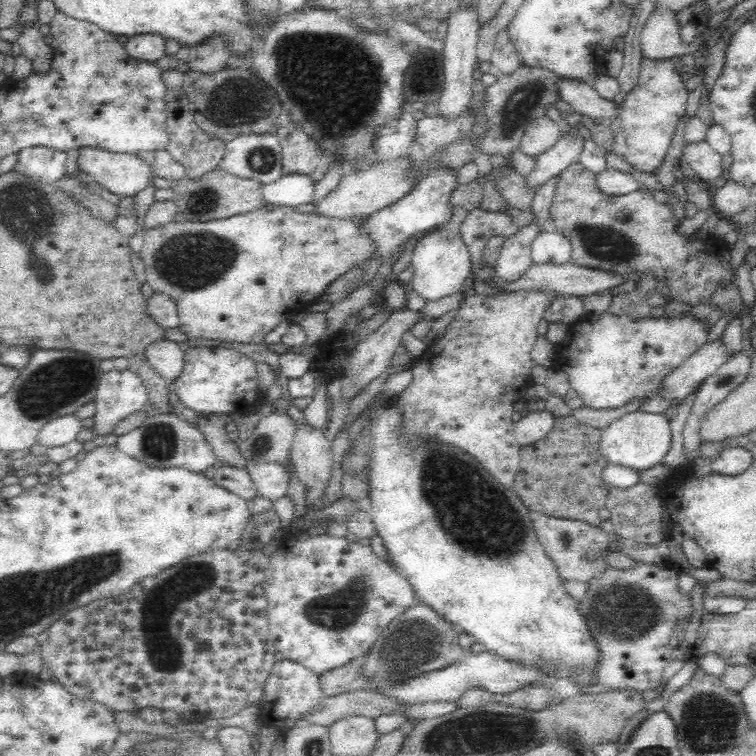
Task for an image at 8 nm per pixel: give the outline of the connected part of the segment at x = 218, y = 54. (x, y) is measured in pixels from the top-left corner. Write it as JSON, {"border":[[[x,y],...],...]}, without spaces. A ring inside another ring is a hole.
{"border":[[[216,38],[209,40],[208,43],[190,48],[187,65],[192,72],[210,74],[222,71],[227,66],[229,58],[230,52],[224,40]]]}

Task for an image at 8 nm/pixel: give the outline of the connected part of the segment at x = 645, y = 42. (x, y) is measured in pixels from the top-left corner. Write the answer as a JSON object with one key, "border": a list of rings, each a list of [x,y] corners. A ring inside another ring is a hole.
{"border":[[[664,9],[654,11],[640,36],[643,59],[680,60],[681,56],[688,55],[690,50],[682,46],[679,32],[676,13]]]}

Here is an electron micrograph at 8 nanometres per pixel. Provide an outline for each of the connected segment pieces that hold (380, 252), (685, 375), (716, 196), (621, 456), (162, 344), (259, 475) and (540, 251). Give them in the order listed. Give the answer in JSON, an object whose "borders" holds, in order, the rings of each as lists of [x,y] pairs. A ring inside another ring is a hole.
{"borders":[[[[449,168],[432,170],[430,174],[419,181],[418,186],[412,188],[412,192],[402,200],[398,200],[391,207],[384,208],[370,215],[370,220],[366,220],[362,227],[375,236],[378,243],[376,256],[372,260],[380,257],[382,263],[387,262],[394,250],[402,246],[402,242],[408,238],[415,238],[424,232],[443,226],[452,220],[451,204],[453,196],[453,186],[456,172]]],[[[718,337],[703,344],[682,366],[666,376],[660,396],[666,399],[684,399],[694,385],[702,382],[707,376],[716,374],[718,368],[736,354],[743,354],[746,351],[745,343],[743,339],[742,349],[734,349],[730,343]]],[[[728,179],[721,187],[713,189],[713,206],[722,217],[738,214],[751,205],[748,189],[734,179]]],[[[632,411],[626,413],[601,430],[599,451],[608,463],[624,466],[638,472],[659,464],[666,456],[671,444],[670,420],[662,413]]],[[[167,338],[152,342],[145,348],[145,355],[152,368],[168,382],[180,378],[184,370],[184,347]]],[[[248,461],[247,470],[258,497],[262,496],[274,503],[287,494],[290,478],[284,471],[284,464],[272,465]]],[[[554,229],[541,232],[531,242],[531,260],[535,264],[571,262],[570,239]]]]}

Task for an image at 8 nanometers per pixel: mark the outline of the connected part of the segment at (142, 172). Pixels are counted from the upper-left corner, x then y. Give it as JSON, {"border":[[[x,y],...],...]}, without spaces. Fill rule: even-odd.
{"border":[[[100,146],[79,149],[77,166],[94,175],[94,180],[106,190],[122,197],[134,196],[152,180],[152,168],[136,153],[112,152]]]}

